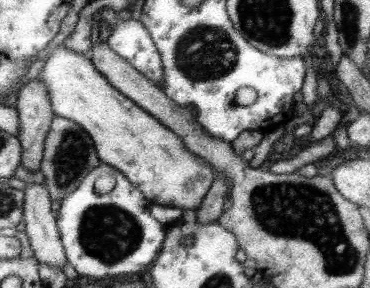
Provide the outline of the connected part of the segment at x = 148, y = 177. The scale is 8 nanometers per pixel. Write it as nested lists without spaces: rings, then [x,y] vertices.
[[[61,44],[50,52],[49,59],[37,78],[46,84],[53,112],[63,118],[71,119],[71,122],[79,123],[79,126],[82,126],[83,130],[94,139],[101,164],[122,171],[126,178],[155,205],[179,208],[183,211],[196,211],[202,206],[214,182],[214,167],[192,152],[170,127],[163,126],[154,115],[143,110],[120,92],[102,72],[98,71],[88,55],[78,54]]]

